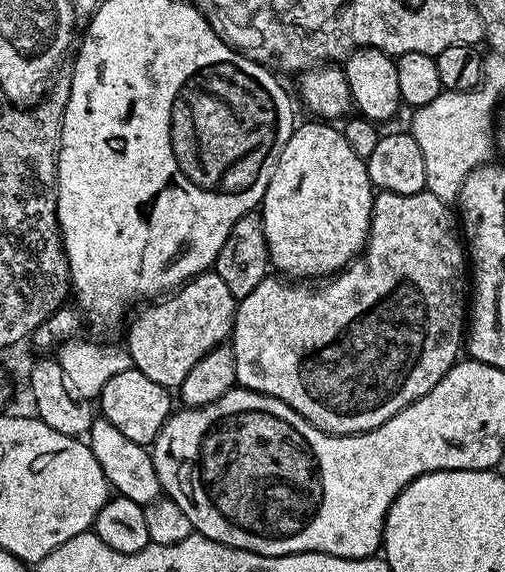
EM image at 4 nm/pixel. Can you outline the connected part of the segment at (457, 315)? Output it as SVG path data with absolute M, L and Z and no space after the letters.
M428 190L411 195L378 191L374 197L374 208L370 218L370 237L362 254L329 281L318 281L313 285L306 281L287 281L282 277L268 277L260 281L260 285L256 285L256 289L252 289L248 297L237 300L234 309L234 330L230 333L228 345L234 350L236 357L237 386L248 391L264 393L268 397L276 397L276 401L284 401L284 405L296 409L296 413L300 413L304 421L316 425L316 429L325 431L328 435L360 435L364 431L384 425L384 421L388 421L433 389L436 381L440 381L440 377L444 377L444 373L448 373L448 369L459 362L458 350L463 350L464 332L467 327L468 252L463 232L460 230L459 216L452 210L451 204L440 201L440 197Z

